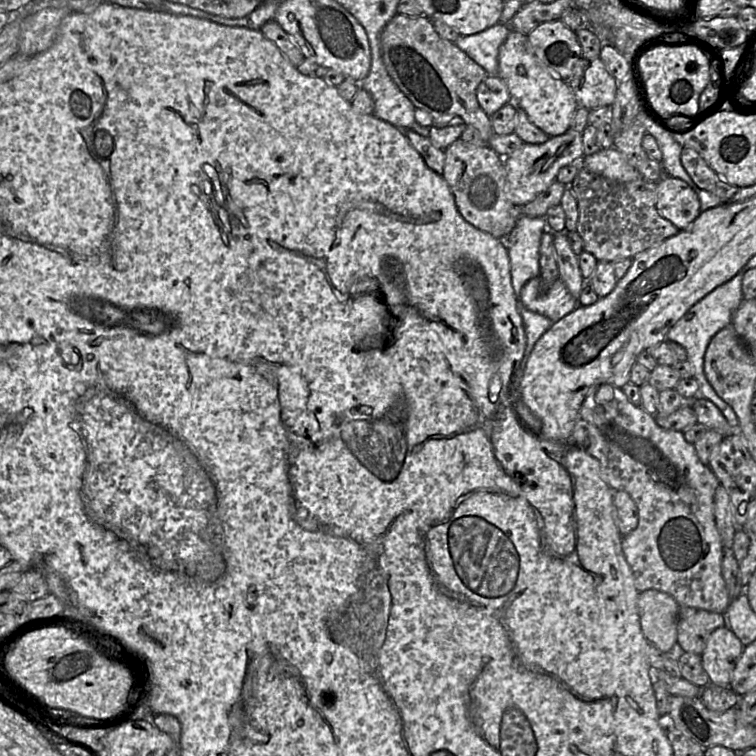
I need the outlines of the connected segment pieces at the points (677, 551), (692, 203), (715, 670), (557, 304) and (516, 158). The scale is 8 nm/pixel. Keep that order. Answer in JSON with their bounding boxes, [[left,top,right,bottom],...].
[[568,384,731,614],[656,176,702,231],[700,627,744,687],[519,277,579,323],[503,129,584,208]]

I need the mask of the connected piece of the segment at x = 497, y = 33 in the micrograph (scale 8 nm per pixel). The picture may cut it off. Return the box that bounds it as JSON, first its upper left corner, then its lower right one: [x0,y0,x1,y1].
[454,23,509,75]

